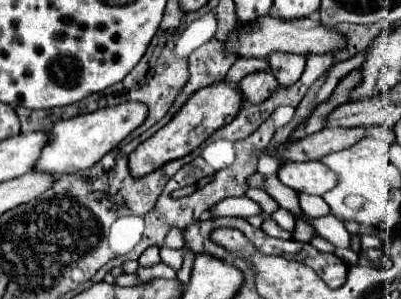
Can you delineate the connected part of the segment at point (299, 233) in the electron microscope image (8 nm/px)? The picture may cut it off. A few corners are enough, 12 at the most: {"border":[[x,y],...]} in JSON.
{"border":[[299,217],[293,239],[310,242],[314,228]]}

